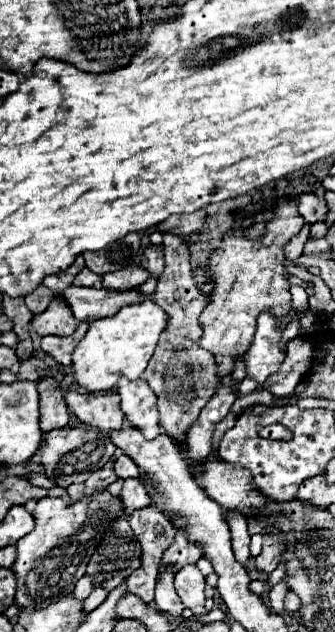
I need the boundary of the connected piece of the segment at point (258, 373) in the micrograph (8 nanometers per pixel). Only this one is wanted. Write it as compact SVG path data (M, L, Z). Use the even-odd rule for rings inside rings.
M265 310L257 316L257 332L245 354L245 364L247 378L255 380L259 388L265 386L265 380L273 376L285 360L281 336L291 320L295 320L295 310L289 310L289 314L283 318L277 318L271 310Z

